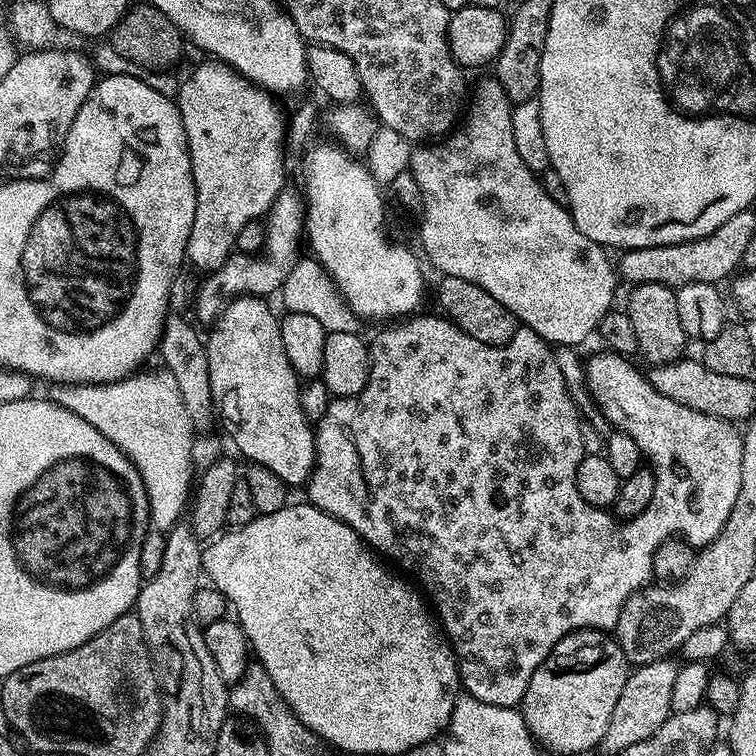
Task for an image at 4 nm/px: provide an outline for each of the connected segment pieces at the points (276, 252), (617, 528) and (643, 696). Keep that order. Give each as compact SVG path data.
M292 186L279 192L272 209L266 217L264 229L264 251L262 254L233 254L226 258L224 265L218 270L207 273L196 292L196 316L205 326L215 324L217 318L226 310L228 304L239 296L271 297L271 292L279 293L287 275L301 260L302 237L304 231L304 198Z
M417 315L401 323L400 329L396 329L396 326L385 327L388 329L376 341L371 341L372 365L368 371L366 386L356 396L333 399L324 417L315 425L316 464L312 467L312 474L306 485L306 500L326 514L345 520L369 548L380 554L385 552L390 559L397 560L417 580L415 583L428 591L427 599L442 625L444 635L448 637L452 651L456 653L460 683L467 695L482 702L490 702L490 706L516 708L524 699L526 686L534 670L542 666L542 662L564 636L583 628L615 629L624 603L632 597L633 592L649 587L653 579L654 556L667 540L683 537L693 549L702 550L707 544L714 542L714 538L718 538L718 534L726 526L726 518L730 518L730 510L734 508L742 484L744 437L733 421L702 414L690 406L674 402L674 398L666 398L666 394L659 394L647 375L636 369L627 357L609 352L587 357L588 389L596 403L603 410L611 427L630 434L650 465L652 473L656 475L654 498L650 498L650 506L646 506L646 510L642 510L642 514L632 520L621 522L611 511L590 506L590 502L586 502L586 498L578 494L576 475L585 456L580 433L582 417L566 390L566 382L562 382L562 370L558 370L555 351L548 341L534 330L520 326L509 344L500 348L486 346L470 338L470 334L466 334L443 315L435 315Z
M672 658L655 660L649 664L633 667L626 678L626 686L622 686L622 694L614 705L614 714L610 714L610 726L606 726L606 734L598 745L599 751L619 754L634 742L646 742L662 722L672 715L670 693L674 690L674 678L678 678L678 664Z

